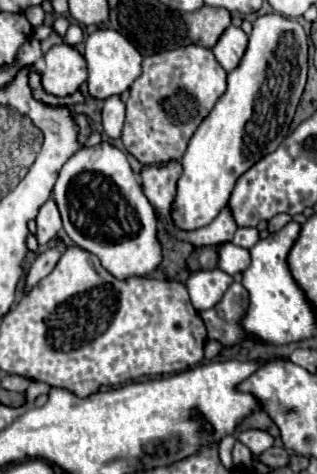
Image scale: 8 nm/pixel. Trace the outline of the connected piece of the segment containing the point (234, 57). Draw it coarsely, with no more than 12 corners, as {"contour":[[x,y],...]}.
{"contour":[[228,26],[212,48],[220,66],[230,72],[238,66],[248,36]]}

